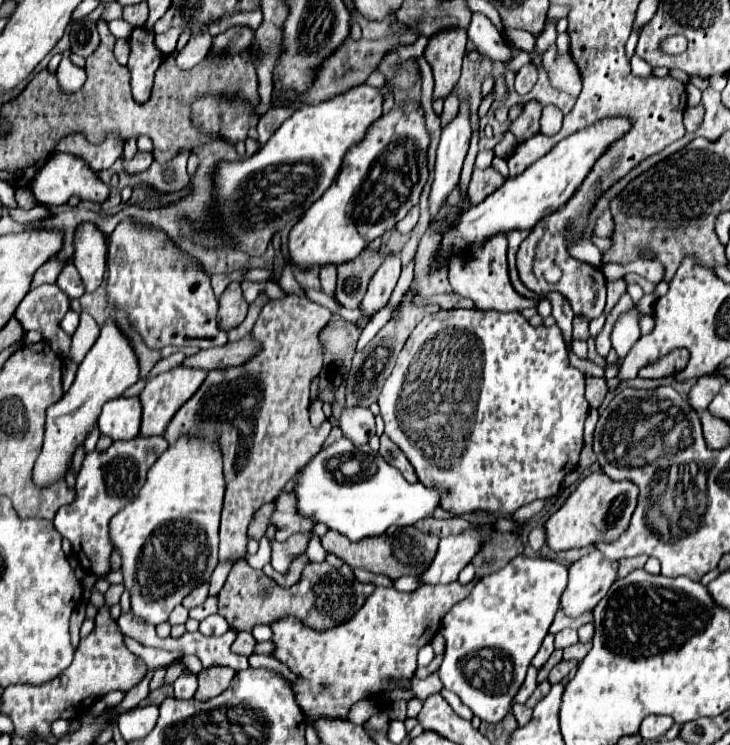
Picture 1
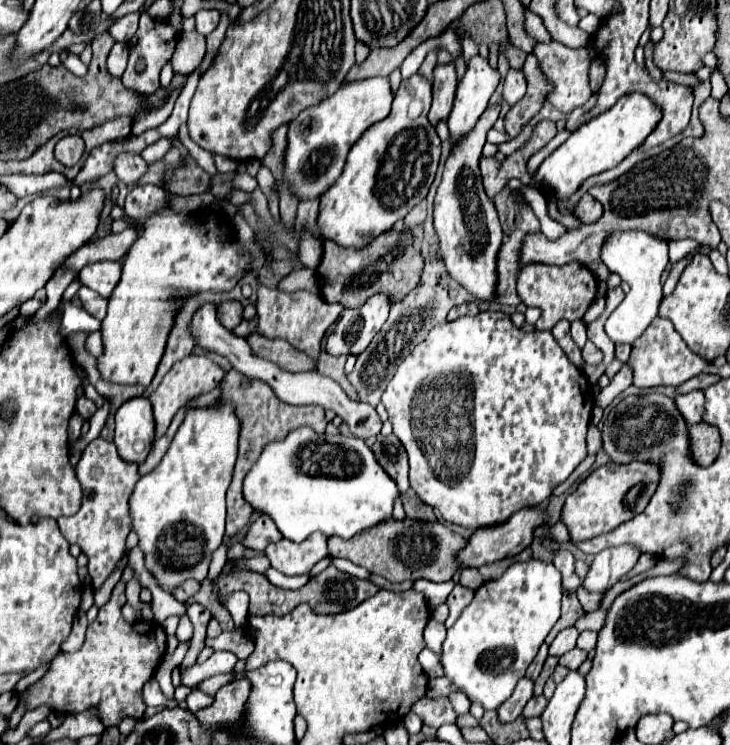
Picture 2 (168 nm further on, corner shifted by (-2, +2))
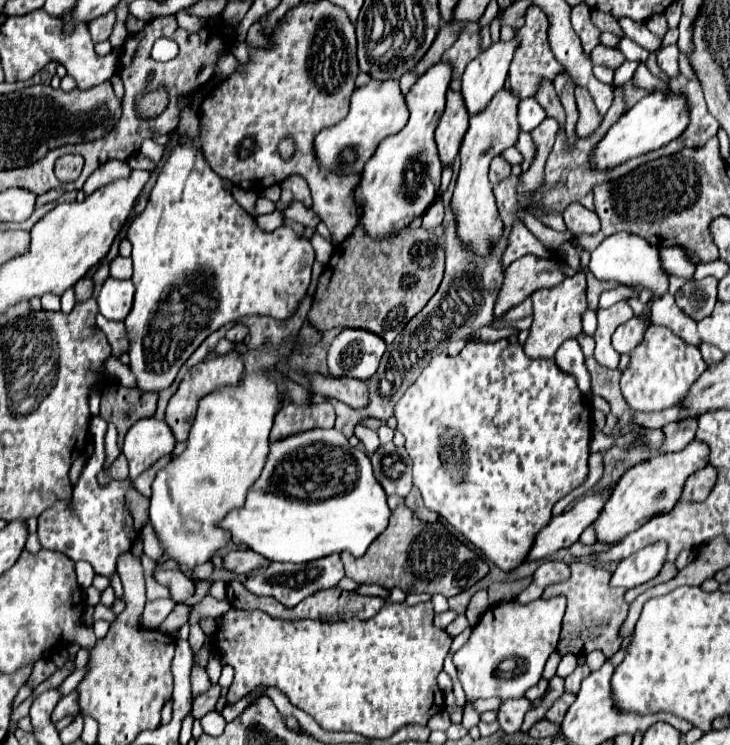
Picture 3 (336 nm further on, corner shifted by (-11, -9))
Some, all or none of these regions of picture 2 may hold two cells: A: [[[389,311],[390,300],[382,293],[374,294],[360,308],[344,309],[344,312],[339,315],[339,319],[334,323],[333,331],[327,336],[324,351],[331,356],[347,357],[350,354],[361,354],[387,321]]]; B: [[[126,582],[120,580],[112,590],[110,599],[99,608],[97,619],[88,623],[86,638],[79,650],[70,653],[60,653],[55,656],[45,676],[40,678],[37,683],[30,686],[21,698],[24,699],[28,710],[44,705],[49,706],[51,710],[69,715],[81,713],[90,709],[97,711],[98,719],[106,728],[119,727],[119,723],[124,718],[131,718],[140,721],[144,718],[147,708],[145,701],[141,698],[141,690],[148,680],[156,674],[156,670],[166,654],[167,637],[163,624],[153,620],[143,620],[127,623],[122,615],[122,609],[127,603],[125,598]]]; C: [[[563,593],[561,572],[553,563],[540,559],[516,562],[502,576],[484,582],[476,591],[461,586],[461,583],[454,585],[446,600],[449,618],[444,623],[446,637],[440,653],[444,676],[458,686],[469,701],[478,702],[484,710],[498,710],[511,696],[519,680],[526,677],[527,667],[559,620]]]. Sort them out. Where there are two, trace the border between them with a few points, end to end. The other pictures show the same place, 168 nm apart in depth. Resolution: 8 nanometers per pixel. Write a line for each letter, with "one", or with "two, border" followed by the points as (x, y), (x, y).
A: one
B: one
C: two, border (474, 591), (471, 600), (452, 625), (446, 629)

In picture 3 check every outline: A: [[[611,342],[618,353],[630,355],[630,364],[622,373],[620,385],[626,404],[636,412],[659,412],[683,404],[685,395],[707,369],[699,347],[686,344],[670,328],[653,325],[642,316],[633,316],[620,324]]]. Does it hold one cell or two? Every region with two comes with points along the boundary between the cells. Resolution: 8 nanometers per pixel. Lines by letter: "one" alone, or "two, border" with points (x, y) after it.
A: two, border (651, 325), (645, 331), (642, 340), (628, 353)

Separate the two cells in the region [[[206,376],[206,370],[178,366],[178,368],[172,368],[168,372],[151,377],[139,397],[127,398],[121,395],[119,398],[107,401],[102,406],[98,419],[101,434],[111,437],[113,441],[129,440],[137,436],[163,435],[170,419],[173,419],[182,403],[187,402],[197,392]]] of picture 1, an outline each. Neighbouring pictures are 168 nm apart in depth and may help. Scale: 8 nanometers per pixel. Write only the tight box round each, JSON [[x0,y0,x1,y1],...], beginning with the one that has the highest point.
[[138,366,206,436],[98,395,141,441]]

